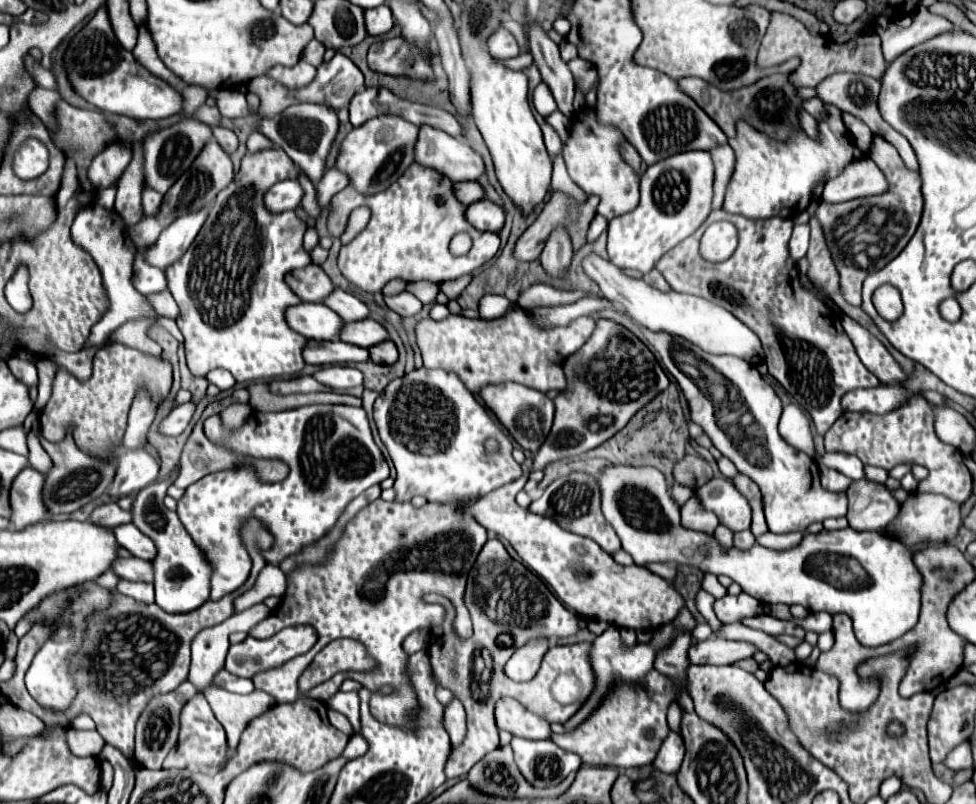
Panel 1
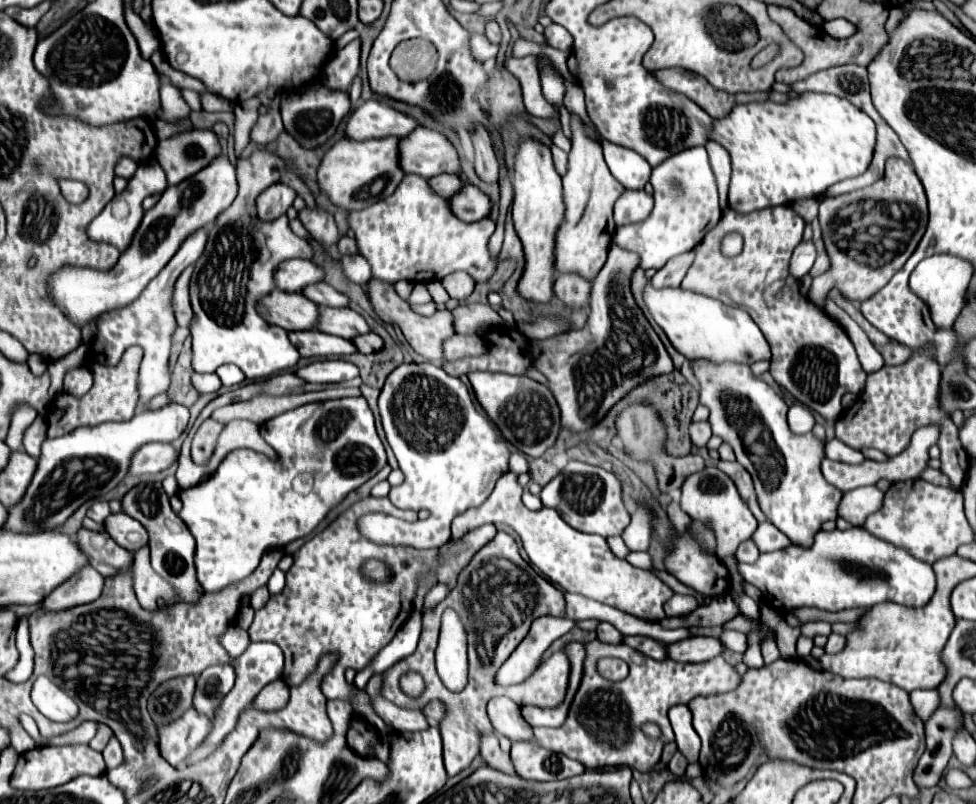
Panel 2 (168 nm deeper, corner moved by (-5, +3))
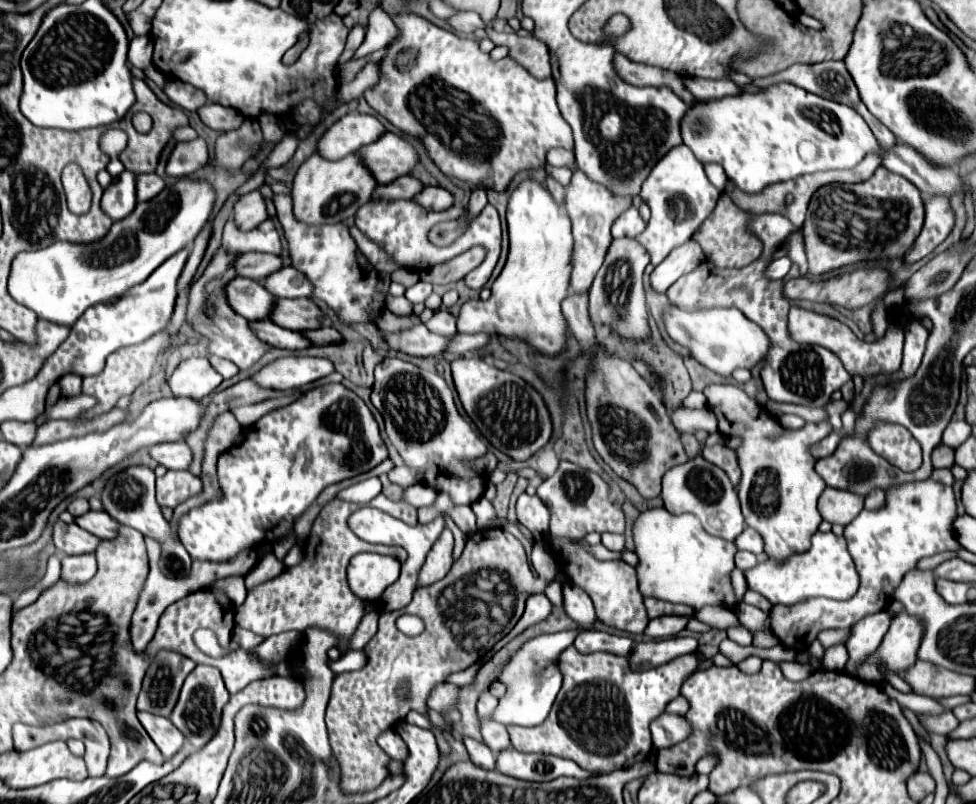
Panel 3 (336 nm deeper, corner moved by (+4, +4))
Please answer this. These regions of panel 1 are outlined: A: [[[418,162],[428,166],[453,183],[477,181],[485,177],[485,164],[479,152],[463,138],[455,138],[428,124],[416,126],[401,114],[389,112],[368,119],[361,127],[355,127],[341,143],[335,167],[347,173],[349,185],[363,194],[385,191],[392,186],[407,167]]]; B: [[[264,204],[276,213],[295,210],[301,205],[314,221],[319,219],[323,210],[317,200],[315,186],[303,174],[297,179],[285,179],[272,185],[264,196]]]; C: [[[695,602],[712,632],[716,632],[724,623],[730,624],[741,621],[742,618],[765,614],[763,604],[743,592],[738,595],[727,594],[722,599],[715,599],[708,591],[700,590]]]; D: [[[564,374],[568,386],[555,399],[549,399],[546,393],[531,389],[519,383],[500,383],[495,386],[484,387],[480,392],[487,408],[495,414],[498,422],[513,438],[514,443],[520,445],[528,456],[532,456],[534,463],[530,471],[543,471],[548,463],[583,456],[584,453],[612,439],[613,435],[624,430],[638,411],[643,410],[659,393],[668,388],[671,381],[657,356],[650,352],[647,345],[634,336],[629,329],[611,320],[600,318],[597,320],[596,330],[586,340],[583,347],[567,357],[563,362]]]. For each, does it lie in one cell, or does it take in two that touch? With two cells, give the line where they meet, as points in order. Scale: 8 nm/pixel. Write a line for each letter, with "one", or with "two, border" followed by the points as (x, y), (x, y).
A: two, border (419, 126), (414, 146), (415, 161)
B: two, border (297, 179), (303, 189), (301, 204)
C: two, border (716, 599), (712, 605), (714, 614), (723, 623)
D: two, border (553, 399), (554, 416), (551, 427), (545, 439), (535, 453), (531, 455)

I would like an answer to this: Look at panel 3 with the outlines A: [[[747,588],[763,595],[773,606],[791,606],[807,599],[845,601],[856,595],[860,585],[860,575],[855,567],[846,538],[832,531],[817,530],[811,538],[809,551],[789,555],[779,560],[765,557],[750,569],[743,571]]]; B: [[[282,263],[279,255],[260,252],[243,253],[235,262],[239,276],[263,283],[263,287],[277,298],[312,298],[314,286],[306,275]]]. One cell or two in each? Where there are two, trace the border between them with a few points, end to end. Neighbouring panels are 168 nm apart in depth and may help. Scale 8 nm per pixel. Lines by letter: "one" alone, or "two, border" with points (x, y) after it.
A: one
B: two, border (285, 266), (270, 274), (263, 282)

